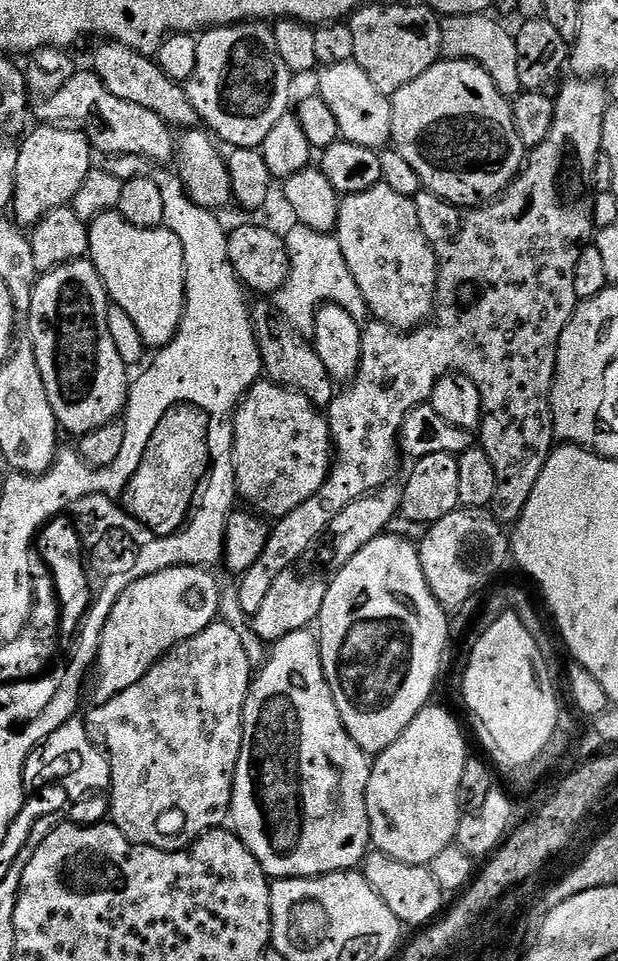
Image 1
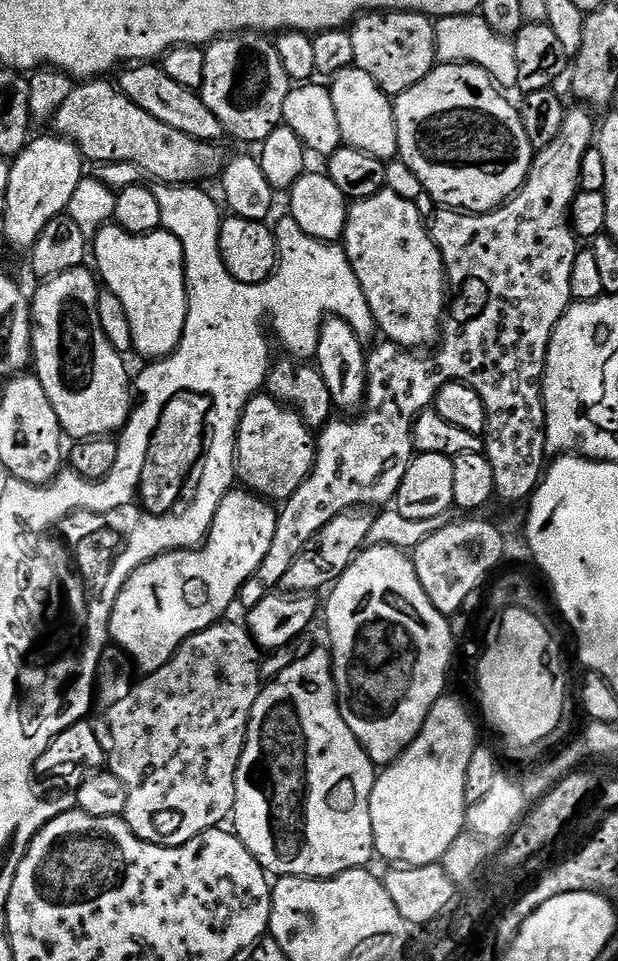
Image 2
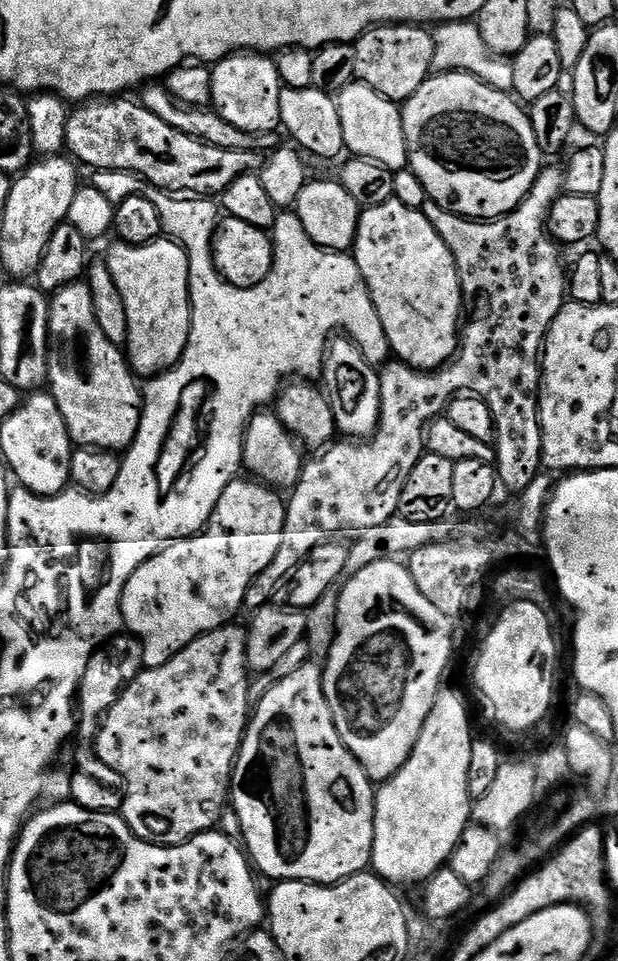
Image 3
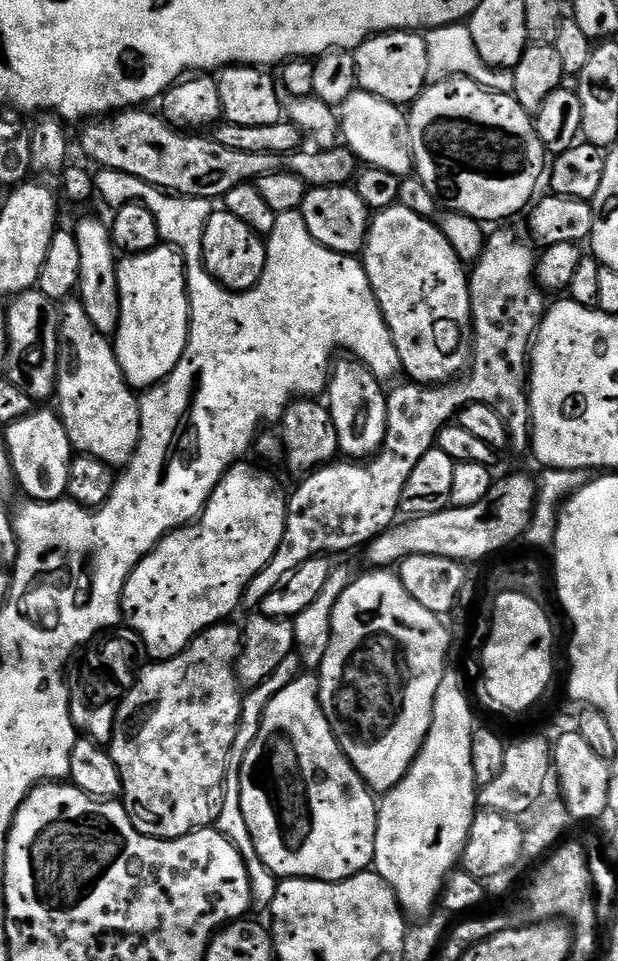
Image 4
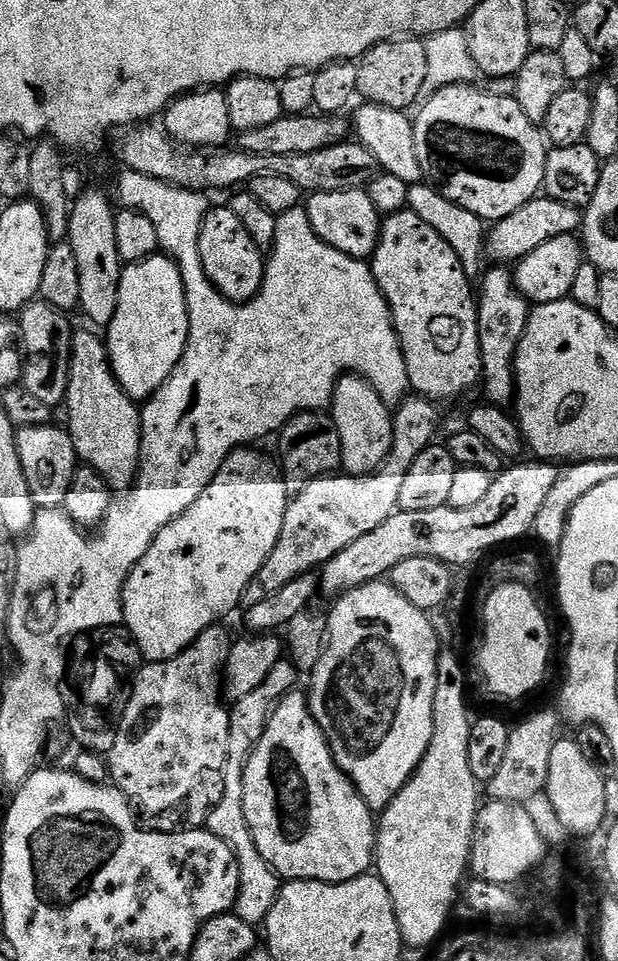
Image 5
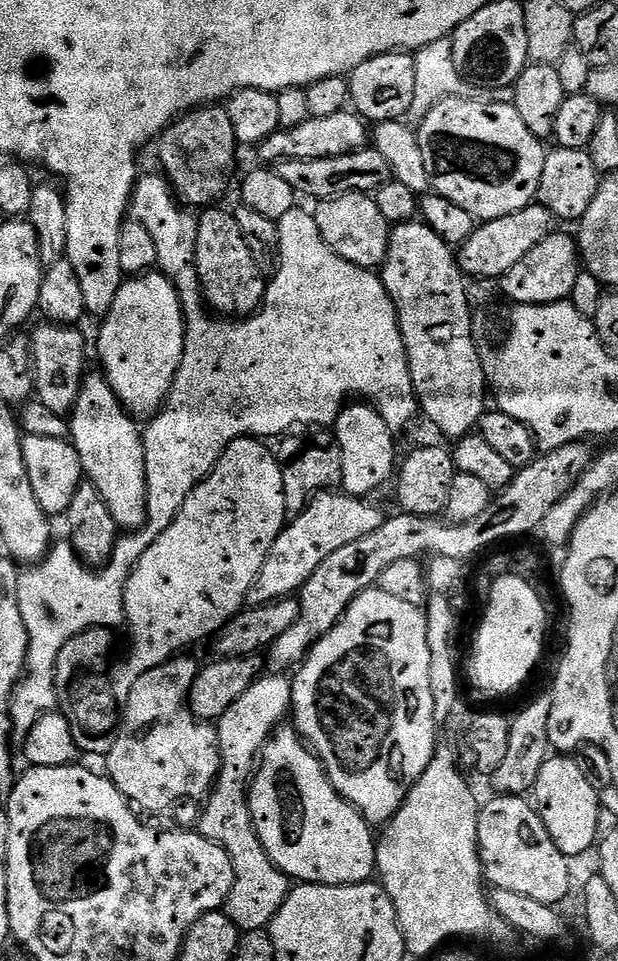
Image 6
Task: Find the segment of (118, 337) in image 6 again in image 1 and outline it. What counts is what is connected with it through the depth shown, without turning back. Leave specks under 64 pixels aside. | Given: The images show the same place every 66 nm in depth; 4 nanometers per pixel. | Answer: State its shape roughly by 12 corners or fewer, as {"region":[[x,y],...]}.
{"region":[[117,211],[90,221],[88,256],[149,349],[184,313],[184,251]]}

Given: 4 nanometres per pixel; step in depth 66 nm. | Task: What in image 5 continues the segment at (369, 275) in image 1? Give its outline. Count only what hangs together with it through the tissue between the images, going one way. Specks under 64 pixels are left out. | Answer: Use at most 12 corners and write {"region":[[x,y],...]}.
{"region":[[409,210],[372,276],[425,400],[481,383],[480,313],[450,243]]}

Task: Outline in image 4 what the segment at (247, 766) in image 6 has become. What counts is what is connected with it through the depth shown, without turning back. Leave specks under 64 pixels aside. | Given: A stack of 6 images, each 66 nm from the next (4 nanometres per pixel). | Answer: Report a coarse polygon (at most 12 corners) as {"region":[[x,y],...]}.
{"region":[[297,655],[247,689],[214,822],[242,854],[252,903],[271,909],[278,878],[258,858],[240,797],[240,763],[270,698],[301,675]]}

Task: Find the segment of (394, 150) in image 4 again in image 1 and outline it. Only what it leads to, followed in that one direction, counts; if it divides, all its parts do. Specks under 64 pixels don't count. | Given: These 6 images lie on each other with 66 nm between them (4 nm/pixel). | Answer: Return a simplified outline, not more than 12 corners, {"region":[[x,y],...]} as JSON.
{"region":[[355,62],[330,64],[318,95],[343,139],[383,149],[392,102]]}

